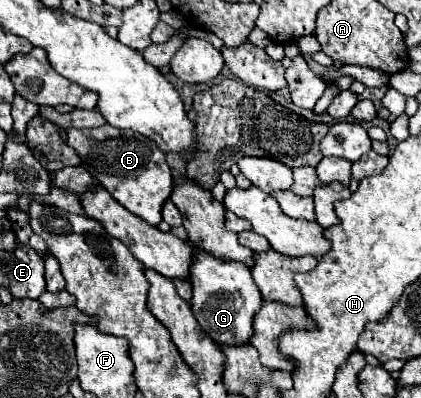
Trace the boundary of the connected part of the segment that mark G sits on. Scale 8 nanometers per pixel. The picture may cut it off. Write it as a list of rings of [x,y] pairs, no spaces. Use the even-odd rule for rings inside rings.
[[[193,248],[193,260],[189,268],[189,282],[193,286],[191,308],[201,324],[201,328],[217,342],[217,344],[245,344],[249,342],[253,330],[251,322],[255,312],[261,308],[261,294],[251,278],[251,270],[247,264],[237,260],[223,260],[209,254],[203,248]]]

